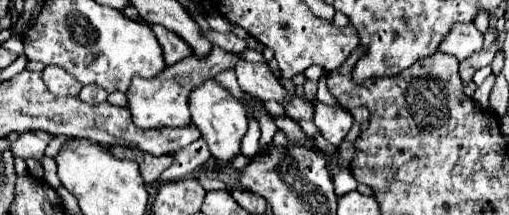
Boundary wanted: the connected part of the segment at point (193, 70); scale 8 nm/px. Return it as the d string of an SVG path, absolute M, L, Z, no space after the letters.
M214 47L212 53L206 59L198 59L194 55L166 67L162 75L156 75L154 79L142 79L134 77L130 83L130 89L126 91L128 97L128 109L132 111L132 119L136 127L142 129L156 129L156 127L186 127L190 125L190 109L188 99L194 87L200 87L206 79L212 75L228 69L228 65L236 65L240 59L236 55L230 55L222 51L222 47Z

